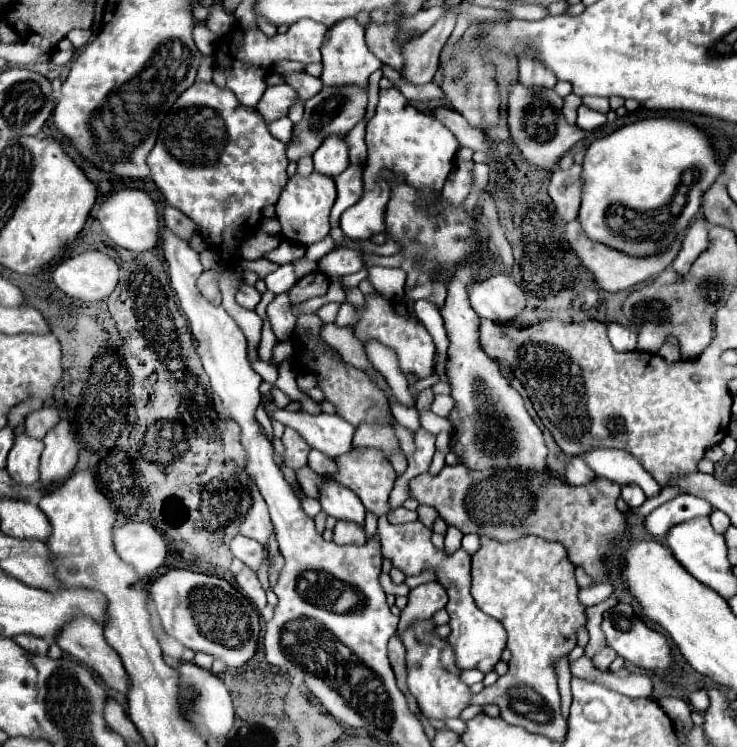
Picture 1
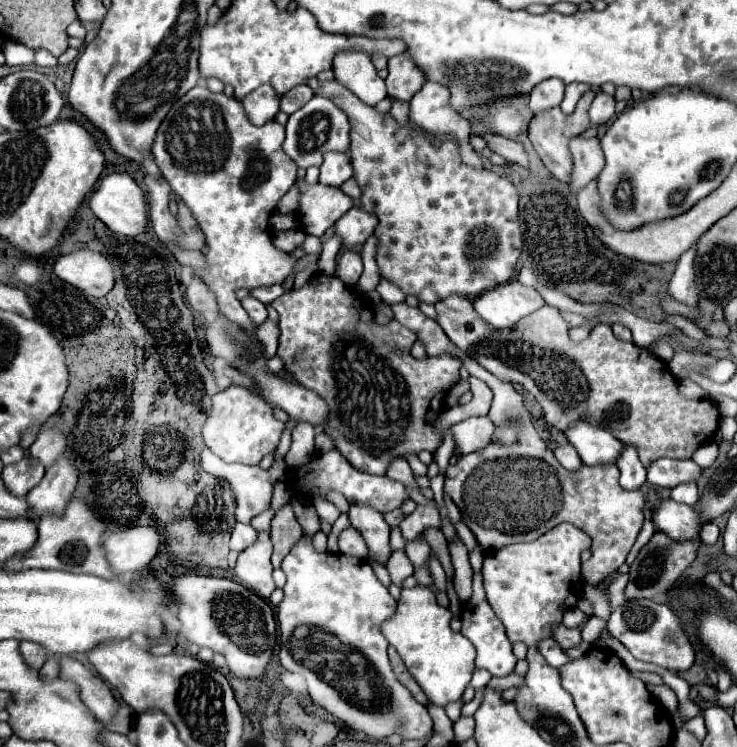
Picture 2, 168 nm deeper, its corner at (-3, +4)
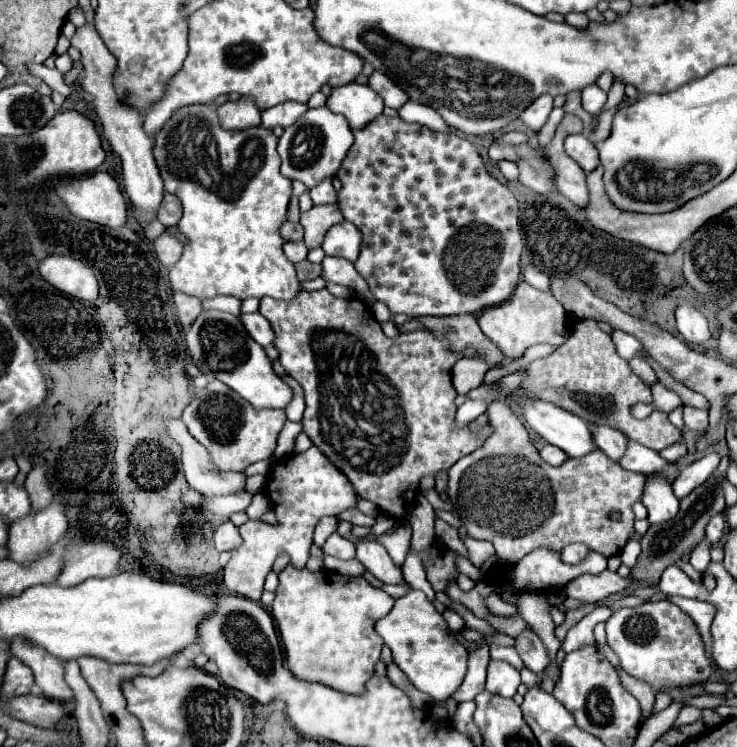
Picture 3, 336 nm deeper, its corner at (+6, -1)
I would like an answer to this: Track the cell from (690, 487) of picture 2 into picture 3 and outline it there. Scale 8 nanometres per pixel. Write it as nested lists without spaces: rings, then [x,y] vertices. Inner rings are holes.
[[[708,453],[702,459],[690,463],[688,467],[684,467],[680,471],[680,475],[676,477],[676,481],[672,483],[672,491],[678,499],[684,499],[686,495],[692,493],[694,487],[698,487],[700,483],[704,483],[704,479],[708,479],[708,475],[712,475],[716,471],[720,463],[720,457],[716,453]]]

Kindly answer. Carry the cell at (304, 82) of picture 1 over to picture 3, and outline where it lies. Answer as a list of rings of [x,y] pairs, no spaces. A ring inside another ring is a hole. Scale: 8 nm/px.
[[[378,115],[366,127],[354,129],[352,133],[354,133],[354,143],[336,173],[336,177],[342,181],[342,189],[338,191],[338,205],[340,205],[344,219],[354,223],[364,235],[364,241],[360,247],[360,257],[354,265],[356,265],[356,271],[360,271],[360,275],[366,279],[372,295],[378,301],[384,301],[394,315],[406,313],[412,317],[460,315],[460,313],[478,315],[482,309],[508,299],[520,279],[520,253],[524,247],[522,245],[522,229],[520,229],[520,221],[518,221],[518,201],[506,185],[502,185],[498,179],[494,179],[486,171],[484,161],[478,155],[476,147],[470,141],[460,139],[454,133],[452,133],[452,141],[450,141],[450,133],[440,135],[440,133],[428,131],[426,127],[420,127],[420,141],[418,141],[418,125],[408,125],[400,117],[386,117],[386,115]]]

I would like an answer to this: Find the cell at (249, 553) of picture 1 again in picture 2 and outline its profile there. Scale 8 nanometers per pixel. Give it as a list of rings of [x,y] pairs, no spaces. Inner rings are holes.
[[[237,522],[237,524],[233,526],[233,532],[231,532],[229,548],[235,550],[235,552],[241,552],[241,550],[249,548],[255,540],[257,540],[257,530],[255,530],[251,524],[241,524],[241,522]]]

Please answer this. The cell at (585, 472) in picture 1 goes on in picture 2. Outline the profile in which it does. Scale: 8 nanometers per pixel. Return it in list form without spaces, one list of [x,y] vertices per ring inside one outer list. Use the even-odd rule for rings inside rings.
[[[565,444],[565,446],[555,448],[553,454],[555,454],[555,458],[557,458],[567,470],[577,470],[577,468],[583,464],[581,458],[579,458],[579,454],[577,454],[577,450],[573,450],[571,444]]]

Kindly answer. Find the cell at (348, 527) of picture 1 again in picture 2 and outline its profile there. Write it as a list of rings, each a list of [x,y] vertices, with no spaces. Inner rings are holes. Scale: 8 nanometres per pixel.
[[[353,526],[347,528],[347,530],[343,530],[343,532],[339,534],[339,540],[337,540],[337,542],[339,542],[339,552],[341,552],[341,554],[357,556],[357,558],[363,558],[363,560],[365,560],[367,554],[369,554],[369,550],[367,550],[361,534],[359,534],[357,530],[353,530]]]

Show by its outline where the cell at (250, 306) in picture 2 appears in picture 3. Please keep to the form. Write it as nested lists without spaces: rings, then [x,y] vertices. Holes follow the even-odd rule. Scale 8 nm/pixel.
[[[242,313],[240,321],[242,321],[242,325],[246,327],[246,331],[250,333],[250,337],[256,343],[260,343],[262,347],[266,347],[266,345],[272,343],[274,331],[272,331],[268,319],[264,319],[260,313]]]

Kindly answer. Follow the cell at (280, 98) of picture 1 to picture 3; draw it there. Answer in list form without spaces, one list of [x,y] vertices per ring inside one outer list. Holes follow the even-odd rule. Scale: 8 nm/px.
[[[244,95],[236,101],[228,101],[218,107],[218,117],[220,125],[224,129],[240,131],[240,129],[250,129],[260,125],[260,109],[256,107],[254,97]]]

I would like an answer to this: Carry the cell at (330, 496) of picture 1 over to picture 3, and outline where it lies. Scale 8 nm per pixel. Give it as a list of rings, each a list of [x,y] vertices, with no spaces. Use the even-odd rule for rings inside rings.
[[[362,537],[356,543],[356,559],[382,583],[404,583],[402,571],[392,563],[386,549],[374,537]]]

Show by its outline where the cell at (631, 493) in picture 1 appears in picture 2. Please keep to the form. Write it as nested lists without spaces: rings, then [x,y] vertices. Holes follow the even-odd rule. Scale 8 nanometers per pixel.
[[[625,444],[625,450],[621,450],[621,458],[617,460],[617,466],[621,470],[621,486],[623,488],[635,490],[635,488],[643,488],[645,486],[647,470],[641,464],[635,446]]]

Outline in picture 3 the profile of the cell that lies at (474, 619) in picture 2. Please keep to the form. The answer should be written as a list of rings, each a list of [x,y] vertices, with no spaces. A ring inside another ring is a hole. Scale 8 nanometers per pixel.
[[[490,659],[488,663],[488,677],[486,677],[486,689],[494,695],[514,697],[516,689],[520,685],[520,673],[506,661]]]

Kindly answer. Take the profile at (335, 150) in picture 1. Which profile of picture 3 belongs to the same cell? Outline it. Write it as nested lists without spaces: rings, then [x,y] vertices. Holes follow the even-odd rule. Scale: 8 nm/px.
[[[332,177],[322,179],[318,185],[310,189],[310,197],[314,205],[324,205],[324,203],[334,203],[336,201],[336,191],[332,187]]]

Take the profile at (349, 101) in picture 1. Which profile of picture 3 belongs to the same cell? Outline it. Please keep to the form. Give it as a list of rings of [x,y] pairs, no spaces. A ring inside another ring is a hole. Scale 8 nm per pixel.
[[[326,105],[308,109],[294,125],[284,129],[278,141],[278,155],[282,157],[282,175],[286,175],[288,179],[300,179],[310,189],[320,179],[330,177],[338,171],[352,141],[352,131],[342,115],[332,113]]]

